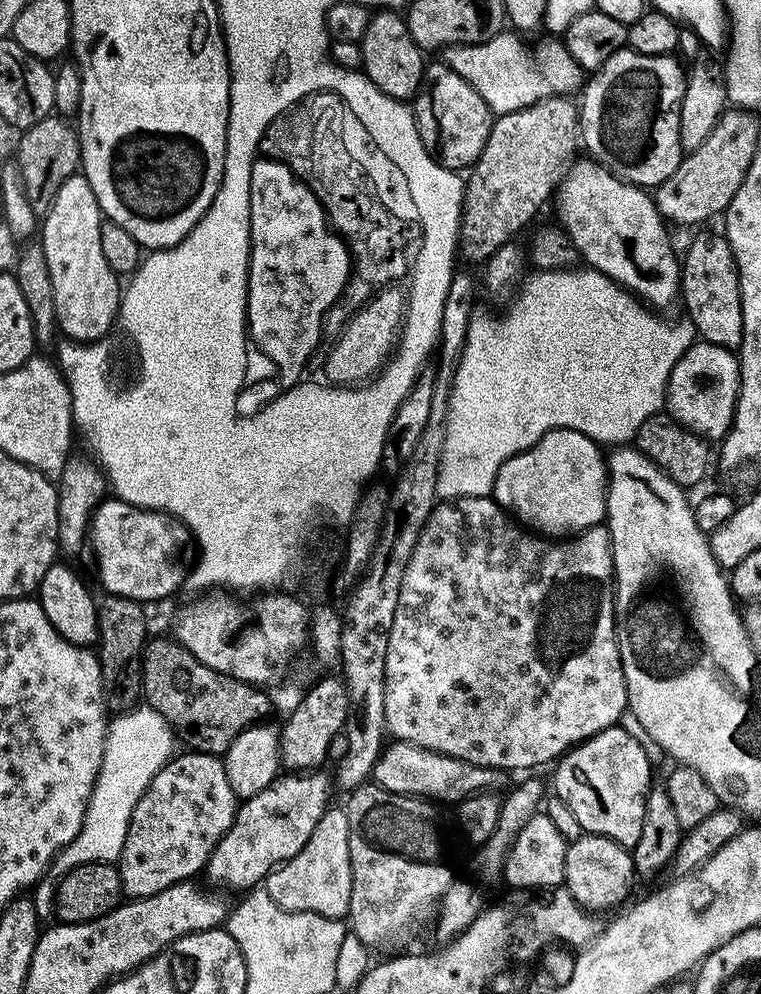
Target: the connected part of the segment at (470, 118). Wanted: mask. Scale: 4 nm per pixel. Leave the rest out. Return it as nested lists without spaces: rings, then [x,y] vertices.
[[[443,62],[429,63],[424,70],[424,81],[417,90],[410,104],[412,117],[416,119],[416,129],[420,135],[422,146],[444,168],[468,170],[475,164],[486,146],[486,138],[490,138],[494,113],[482,102],[482,96],[464,78],[454,74],[450,66]]]

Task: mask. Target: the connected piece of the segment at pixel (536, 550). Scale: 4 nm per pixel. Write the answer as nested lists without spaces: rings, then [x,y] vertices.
[[[491,495],[457,496],[437,503],[421,531],[402,578],[385,666],[387,731],[397,741],[416,744],[441,756],[452,756],[479,767],[501,770],[536,768],[547,760],[555,761],[569,748],[576,747],[594,734],[617,727],[621,723],[620,715],[625,715],[628,707],[628,691],[616,641],[612,537],[608,535],[607,527],[588,528],[571,538],[545,538],[521,527]]]

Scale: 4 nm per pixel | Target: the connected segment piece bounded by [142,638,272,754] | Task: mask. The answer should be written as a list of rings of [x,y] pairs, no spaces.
[[[175,638],[169,640],[149,639],[144,646],[144,661],[142,662],[142,696],[147,707],[152,708],[162,718],[172,725],[177,733],[180,732],[188,739],[187,747],[198,752],[223,754],[242,734],[244,728],[252,724],[267,721],[272,712],[272,700],[267,696],[267,691],[261,690],[257,685],[247,684],[238,678],[230,678],[226,674],[212,670],[204,665],[179,643]]]

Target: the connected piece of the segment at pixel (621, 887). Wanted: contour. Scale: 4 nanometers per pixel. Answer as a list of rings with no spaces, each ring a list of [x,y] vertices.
[[[585,832],[568,844],[563,876],[564,887],[588,914],[600,914],[603,908],[620,903],[627,896],[632,880],[636,878],[629,849],[613,839]]]

